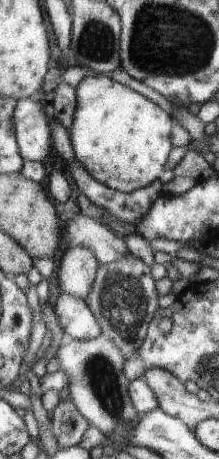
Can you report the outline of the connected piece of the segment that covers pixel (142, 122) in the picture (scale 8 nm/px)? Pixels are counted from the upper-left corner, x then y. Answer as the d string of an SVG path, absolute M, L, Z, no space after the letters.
M89 73L76 88L77 110L74 111L72 127L68 129L75 160L98 182L110 189L121 192L133 192L146 187L160 179L168 153L172 151L170 133L172 131L172 117L150 99L144 97L116 81L112 81L106 74Z

